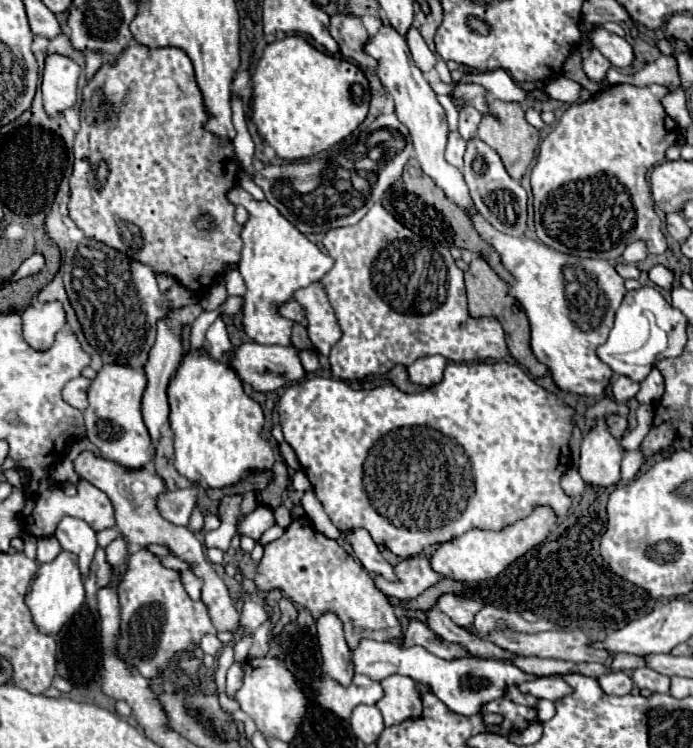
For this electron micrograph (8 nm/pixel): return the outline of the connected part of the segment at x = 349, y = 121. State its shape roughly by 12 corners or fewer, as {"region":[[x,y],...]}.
{"region":[[288,35],[252,73],[252,121],[282,159],[348,137],[370,87]]}

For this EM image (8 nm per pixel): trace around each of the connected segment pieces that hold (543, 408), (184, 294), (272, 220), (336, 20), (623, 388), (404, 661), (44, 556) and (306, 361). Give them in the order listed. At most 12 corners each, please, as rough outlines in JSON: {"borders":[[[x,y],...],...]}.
{"borders":[[[518,365],[278,401],[330,521],[412,557],[572,499]],[[88,237],[66,293],[104,363],[144,367],[156,321],[200,300],[162,295],[148,263]],[[228,195],[242,227],[244,329],[290,345],[276,307],[332,267],[266,199]],[[352,13],[330,15],[330,35],[340,53],[376,69],[364,53],[368,33]],[[616,375],[612,393],[618,403],[632,399],[640,385]],[[362,639],[356,673],[408,675],[474,715],[534,679],[494,659],[444,661],[424,647]],[[56,537],[38,539],[38,563],[56,559],[62,551]],[[302,351],[300,359],[308,373],[316,373],[320,363],[312,351]]]}

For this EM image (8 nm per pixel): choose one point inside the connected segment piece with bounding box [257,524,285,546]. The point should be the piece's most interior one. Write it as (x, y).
(274, 532)

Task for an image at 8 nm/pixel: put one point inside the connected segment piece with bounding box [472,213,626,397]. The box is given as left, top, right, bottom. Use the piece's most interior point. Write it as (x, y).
(571, 302)

